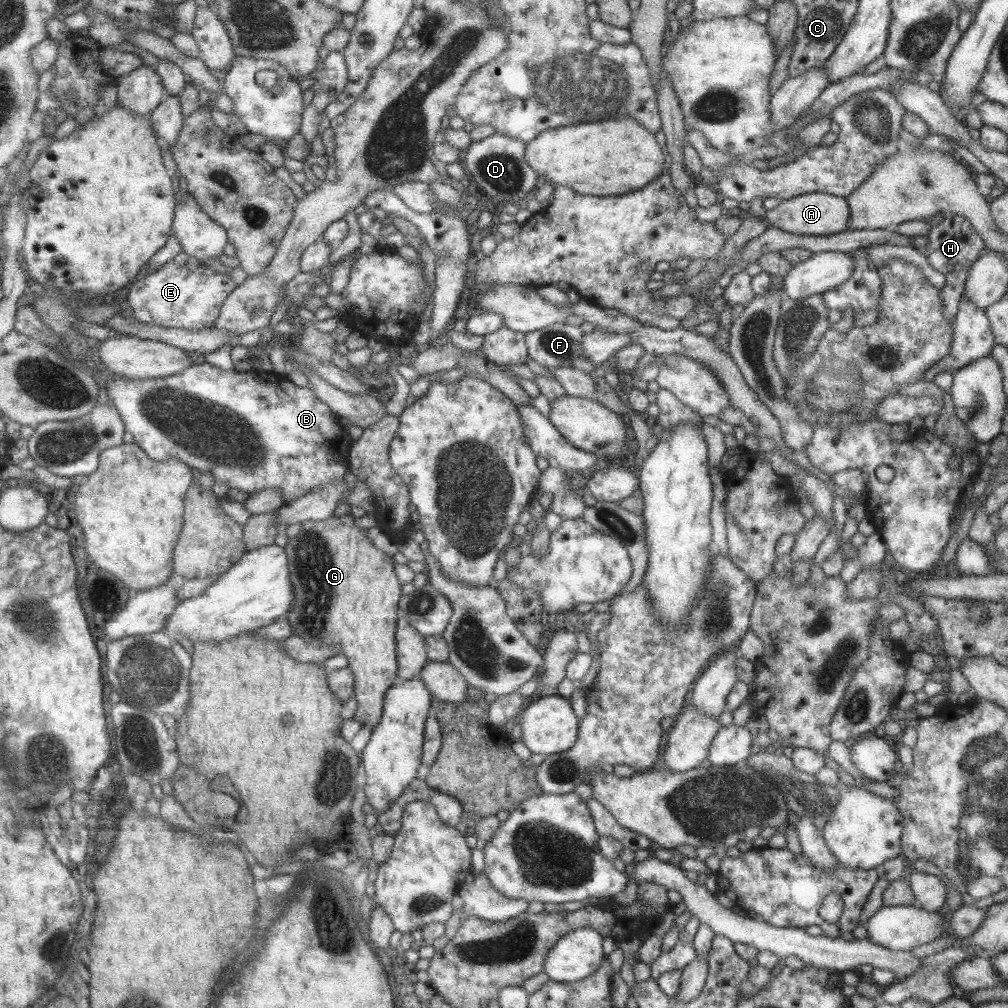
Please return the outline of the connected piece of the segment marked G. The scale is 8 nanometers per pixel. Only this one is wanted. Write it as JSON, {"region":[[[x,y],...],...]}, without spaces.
{"region":[[[345,514],[340,517],[330,516],[323,521],[305,521],[302,529],[287,540],[283,550],[287,557],[292,599],[289,610],[285,610],[283,616],[291,626],[293,635],[306,639],[307,645],[313,648],[336,646],[340,650],[347,659],[346,668],[353,675],[352,697],[356,700],[357,708],[352,719],[361,726],[373,728],[380,721],[386,690],[398,681],[394,635],[401,585],[393,572],[395,561],[392,556],[375,549],[365,537],[365,529],[355,526],[353,519],[351,515]]]}

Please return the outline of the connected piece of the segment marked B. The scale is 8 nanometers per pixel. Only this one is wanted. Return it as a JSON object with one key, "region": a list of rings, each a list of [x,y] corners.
{"region":[[[197,361],[195,364],[181,369],[173,376],[129,379],[127,376],[116,375],[109,379],[104,386],[106,386],[109,401],[113,403],[113,406],[117,407],[117,411],[121,412],[121,418],[124,418],[128,432],[135,437],[135,442],[140,444],[151,458],[159,462],[165,462],[176,456],[181,462],[185,462],[189,467],[198,470],[200,474],[209,472],[215,482],[227,484],[228,488],[237,488],[237,490],[248,494],[267,488],[278,488],[281,491],[283,502],[288,504],[292,500],[299,499],[310,490],[327,486],[330,480],[339,482],[348,468],[348,450],[353,440],[347,434],[346,428],[339,426],[339,422],[336,422],[338,418],[329,411],[324,402],[321,402],[308,386],[299,387],[293,385],[293,382],[281,374],[263,370],[226,371],[218,366]]]}

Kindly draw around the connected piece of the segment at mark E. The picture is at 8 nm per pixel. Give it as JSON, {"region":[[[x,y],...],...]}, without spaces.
{"region":[[[169,262],[133,283],[127,298],[134,316],[141,322],[199,330],[211,328],[213,321],[220,314],[220,306],[225,297],[235,287],[235,281],[228,275],[217,274],[204,266],[189,272],[185,266],[175,267],[173,262]]]}

